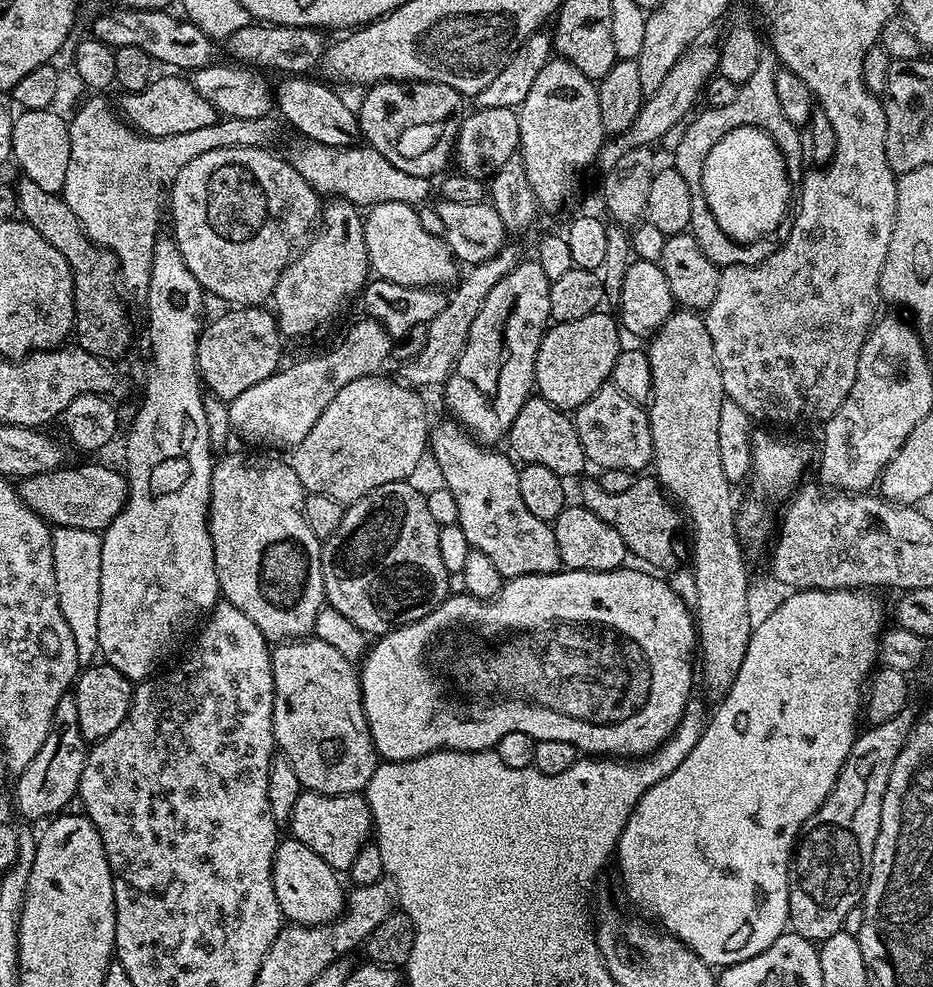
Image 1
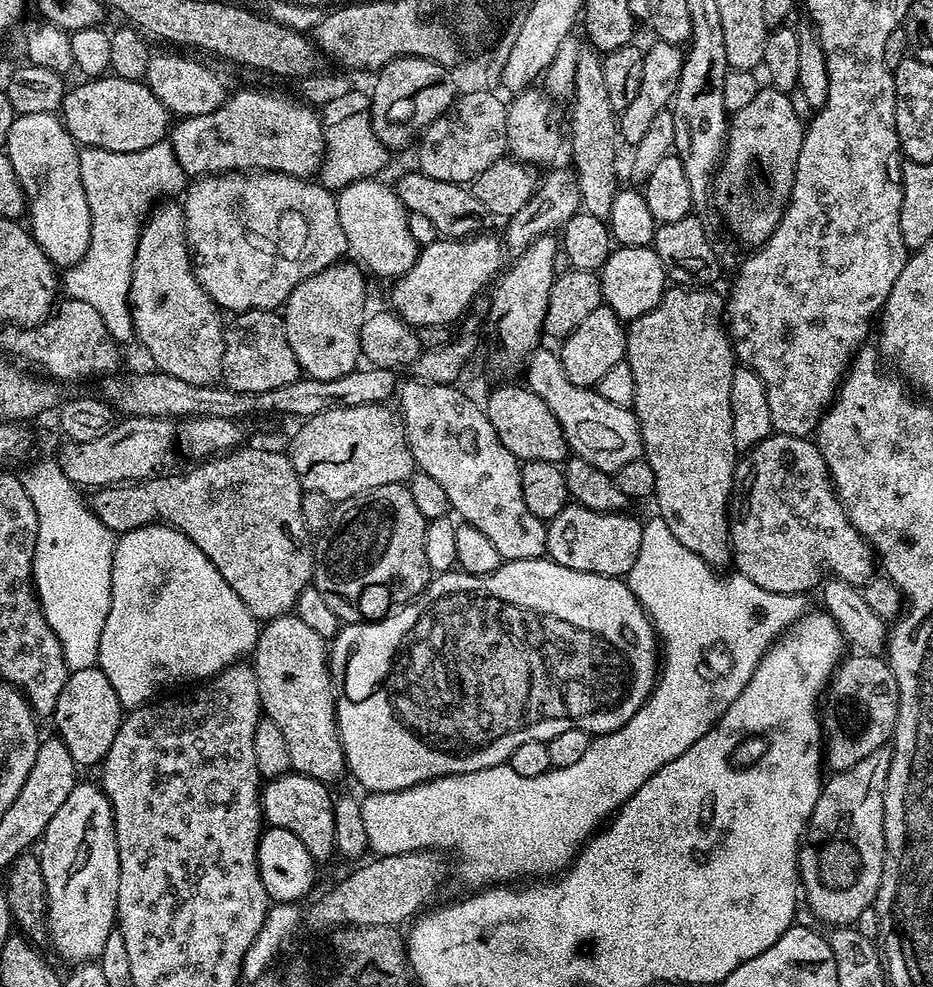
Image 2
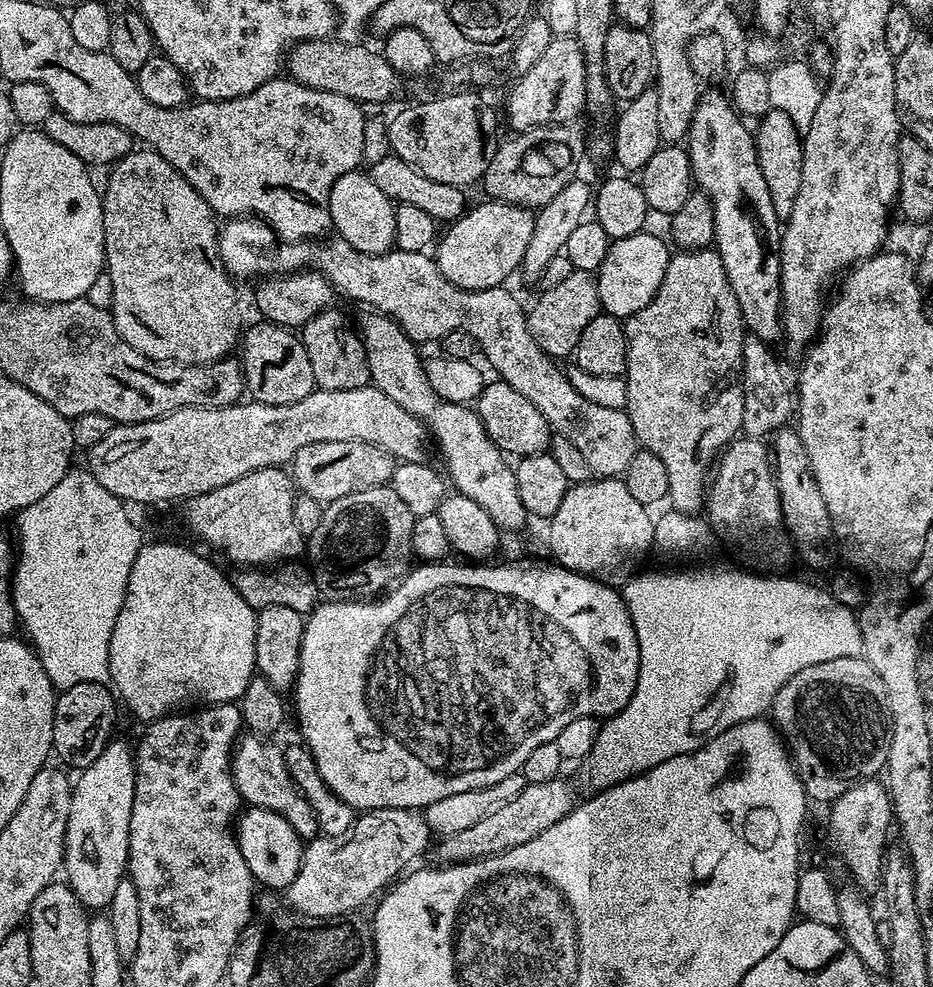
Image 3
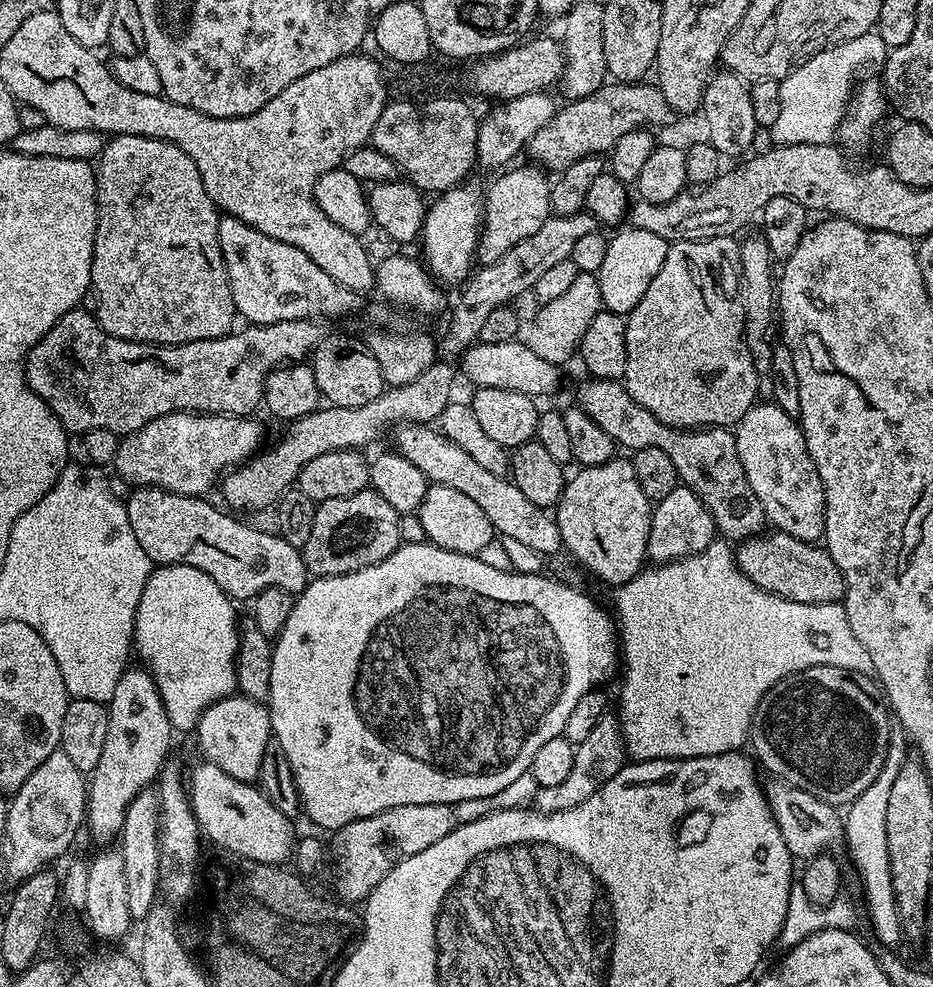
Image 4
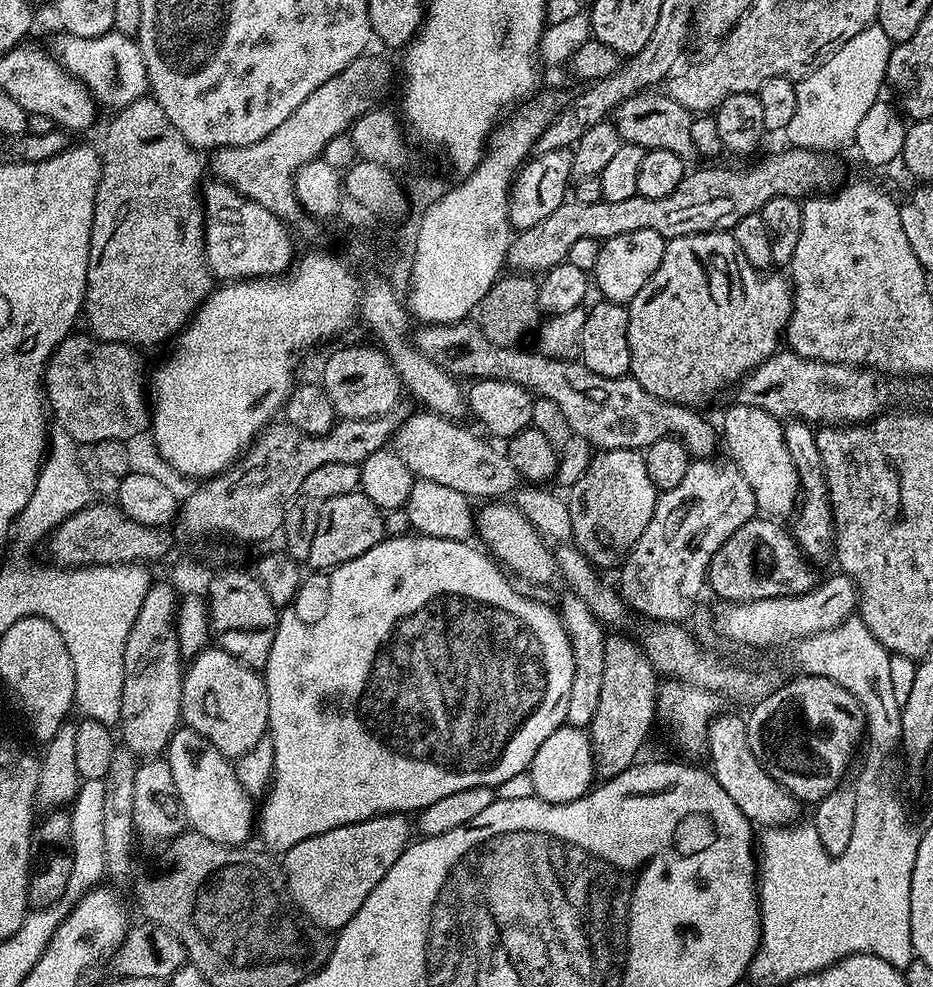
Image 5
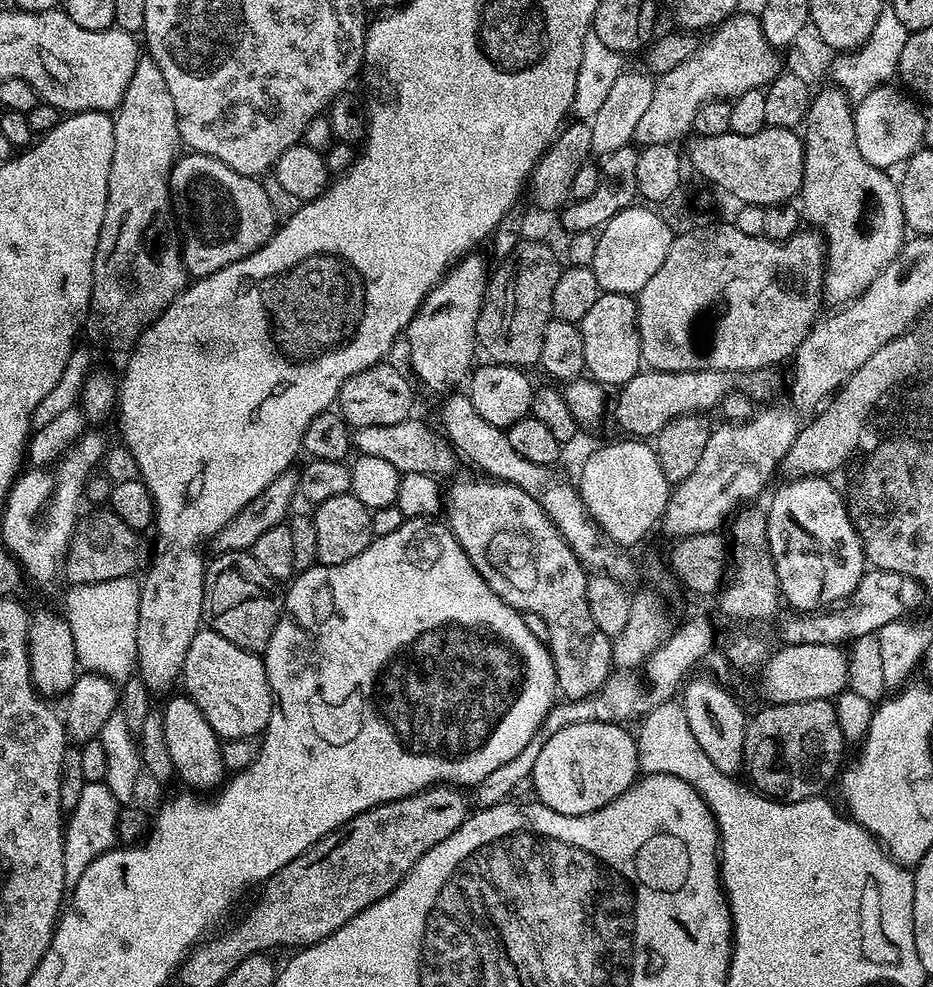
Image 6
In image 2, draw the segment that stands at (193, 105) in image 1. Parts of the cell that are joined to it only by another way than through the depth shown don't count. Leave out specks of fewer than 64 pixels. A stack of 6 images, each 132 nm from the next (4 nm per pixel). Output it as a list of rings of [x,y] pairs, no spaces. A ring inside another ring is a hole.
[[[111,74],[80,83],[84,84],[65,91],[59,110],[66,130],[76,139],[77,145],[114,152],[142,151],[166,140],[174,117],[158,98],[154,98],[147,83]]]

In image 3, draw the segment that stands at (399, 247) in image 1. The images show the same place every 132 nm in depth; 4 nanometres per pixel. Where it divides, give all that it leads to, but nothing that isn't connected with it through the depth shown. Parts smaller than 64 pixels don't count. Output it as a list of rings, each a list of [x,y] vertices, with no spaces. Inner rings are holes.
[[[363,171],[347,172],[342,174],[342,178],[338,178],[338,182],[334,182],[334,186],[330,190],[330,206],[328,209],[330,210],[335,235],[341,240],[350,242],[350,246],[354,246],[354,250],[365,252],[371,256],[393,251],[396,243],[393,201],[388,200],[386,194],[382,194],[382,190],[378,190],[378,186],[374,186],[374,182],[370,182],[370,178]]]

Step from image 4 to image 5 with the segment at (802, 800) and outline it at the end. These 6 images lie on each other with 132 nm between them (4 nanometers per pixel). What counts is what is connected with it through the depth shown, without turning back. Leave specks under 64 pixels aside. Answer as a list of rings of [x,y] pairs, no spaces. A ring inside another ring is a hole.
[[[720,713],[709,726],[707,755],[712,764],[710,771],[722,790],[753,825],[762,828],[779,828],[797,823],[801,819],[801,801],[789,794],[762,766],[750,746],[747,721],[736,714]]]

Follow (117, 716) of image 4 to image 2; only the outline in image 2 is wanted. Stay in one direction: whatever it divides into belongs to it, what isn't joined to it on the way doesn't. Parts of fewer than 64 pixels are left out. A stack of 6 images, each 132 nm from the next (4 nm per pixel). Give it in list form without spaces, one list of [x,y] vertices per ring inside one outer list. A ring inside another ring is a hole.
[[[77,783],[76,789],[70,794],[70,798],[66,798],[66,802],[62,802],[62,810],[58,810],[58,814],[54,814],[54,818],[50,818],[50,826],[38,844],[38,855],[40,865],[42,866],[42,878],[46,882],[46,895],[48,896],[48,935],[50,937],[50,944],[56,947],[56,952],[62,959],[69,960],[69,965],[75,966],[99,961],[102,954],[102,946],[106,946],[106,938],[110,938],[110,934],[117,927],[116,899],[118,898],[118,874],[120,873],[118,842],[116,841],[116,827],[114,826],[112,804],[99,783]]]

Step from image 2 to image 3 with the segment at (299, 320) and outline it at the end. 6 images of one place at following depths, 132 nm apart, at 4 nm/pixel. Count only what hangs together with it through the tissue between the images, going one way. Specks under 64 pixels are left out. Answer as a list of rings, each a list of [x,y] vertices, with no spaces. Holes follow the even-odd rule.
[[[329,306],[314,318],[310,318],[302,329],[302,339],[306,346],[306,355],[310,358],[310,367],[314,370],[317,389],[326,392],[354,390],[370,383],[364,342],[355,327],[348,328],[347,318],[336,306]]]

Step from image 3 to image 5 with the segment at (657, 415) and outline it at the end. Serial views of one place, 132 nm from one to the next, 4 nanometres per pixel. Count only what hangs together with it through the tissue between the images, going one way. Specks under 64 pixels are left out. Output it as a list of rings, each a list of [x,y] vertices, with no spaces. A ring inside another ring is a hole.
[[[717,230],[715,232],[699,232],[693,236],[674,236],[664,245],[662,262],[658,262],[658,270],[650,274],[650,282],[634,294],[626,307],[628,309],[628,341],[630,342],[630,374],[650,394],[659,400],[668,400],[671,404],[687,404],[701,406],[708,404],[723,388],[731,389],[737,382],[743,380],[747,372],[753,372],[764,360],[781,347],[782,337],[785,335],[788,319],[792,313],[792,286],[787,279],[780,276],[766,276],[761,269],[755,268],[739,249],[738,242],[732,237],[731,231]]]

